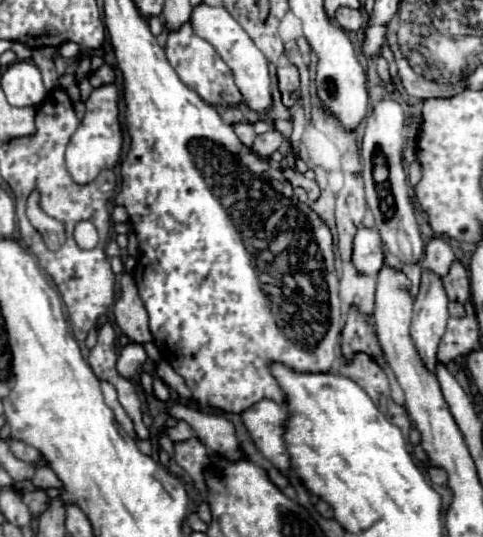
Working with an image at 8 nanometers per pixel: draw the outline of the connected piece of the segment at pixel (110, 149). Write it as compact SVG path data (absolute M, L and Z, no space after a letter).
M115 84L95 88L85 102L87 112L81 120L77 132L67 146L67 170L77 184L93 182L101 170L115 168L119 164L123 148L123 130L119 124L119 90Z

